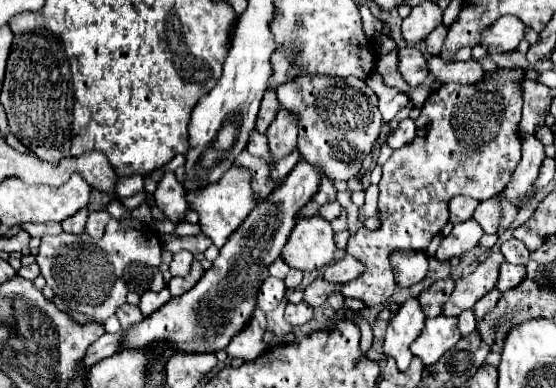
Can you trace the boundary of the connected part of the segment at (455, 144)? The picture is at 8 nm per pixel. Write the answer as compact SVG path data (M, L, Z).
M500 68L498 72L488 74L488 78L482 84L462 86L450 82L440 86L428 96L418 120L414 120L416 124L414 140L404 144L400 150L394 150L390 160L382 166L382 180L378 182L380 228L374 232L356 232L348 240L346 252L358 258L360 262L364 262L366 270L354 282L342 284L342 296L358 298L368 306L384 304L396 288L392 280L392 266L390 266L390 254L394 250L426 250L430 240L436 234L440 234L440 230L446 226L448 222L446 208L454 196L464 194L476 200L488 200L498 196L506 188L522 156L522 144L518 136L518 124L522 112L520 80L524 80L524 70Z

